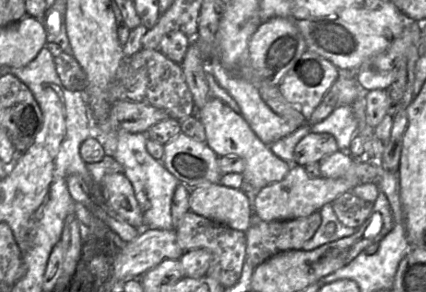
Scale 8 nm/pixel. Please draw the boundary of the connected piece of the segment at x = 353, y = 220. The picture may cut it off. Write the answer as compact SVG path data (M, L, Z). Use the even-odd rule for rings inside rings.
M349 191L332 201L331 206L343 225L358 228L369 217L373 203L363 200Z

